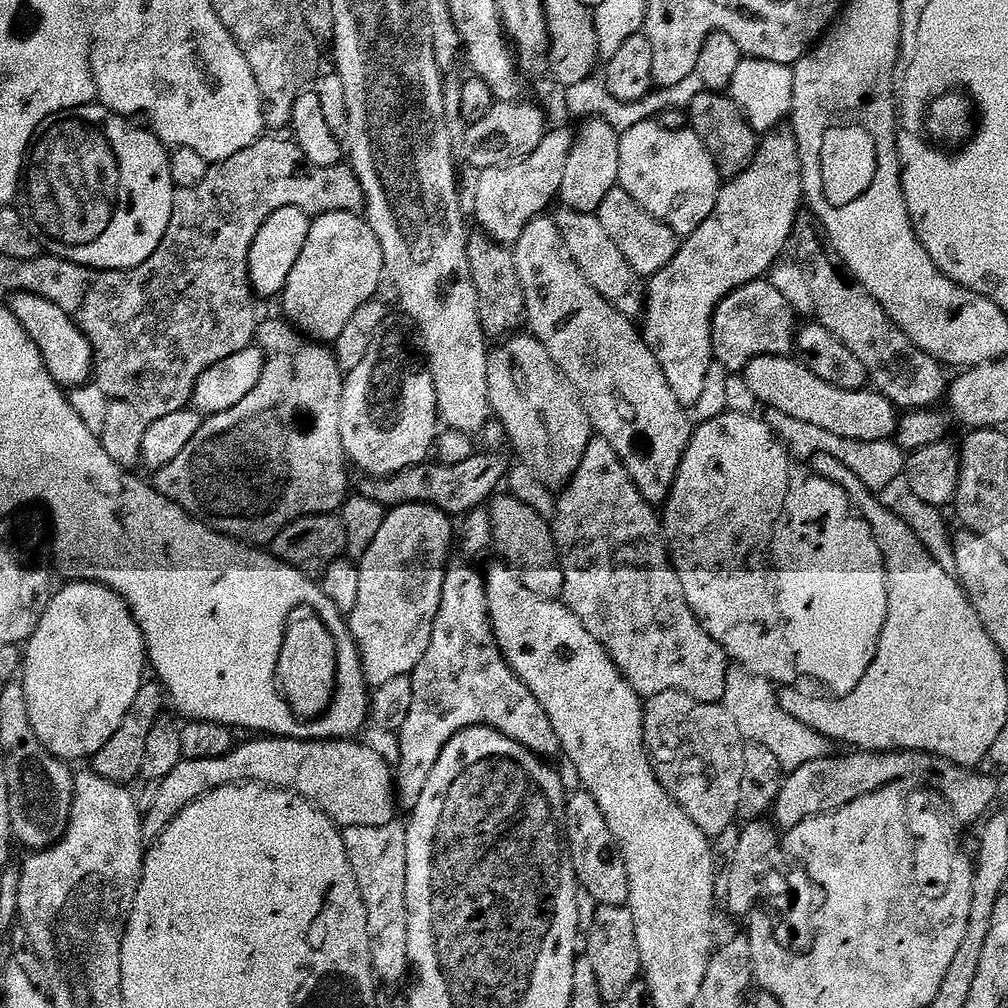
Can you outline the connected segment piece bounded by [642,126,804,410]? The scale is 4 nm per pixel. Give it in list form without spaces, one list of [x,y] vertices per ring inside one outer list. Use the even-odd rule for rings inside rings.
[[[788,126],[771,129],[765,136],[768,137],[759,141],[754,162],[750,162],[745,172],[721,187],[710,218],[706,218],[706,222],[702,222],[694,234],[686,237],[672,261],[658,274],[651,276],[646,284],[646,307],[642,317],[644,341],[650,346],[654,358],[658,358],[662,374],[666,374],[666,382],[670,382],[670,390],[674,390],[678,402],[682,402],[682,406],[689,410],[695,409],[706,383],[706,370],[710,370],[714,362],[712,319],[716,308],[722,298],[729,296],[735,288],[746,286],[771,273],[777,261],[785,255],[784,247],[787,244],[789,247],[793,239],[792,227],[802,210],[804,179],[798,138]]]

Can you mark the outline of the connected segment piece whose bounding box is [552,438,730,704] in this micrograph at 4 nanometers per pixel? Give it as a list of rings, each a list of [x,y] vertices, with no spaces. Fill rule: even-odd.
[[[594,438],[590,442],[590,446],[586,446],[582,466],[578,466],[578,470],[572,481],[569,482],[568,487],[559,493],[554,520],[552,534],[556,538],[560,565],[564,575],[563,603],[567,604],[569,610],[580,619],[582,626],[586,626],[586,630],[590,630],[590,634],[594,634],[594,638],[610,654],[610,658],[616,663],[618,670],[626,678],[626,682],[630,682],[632,689],[642,698],[657,696],[663,692],[685,692],[698,702],[721,703],[726,694],[726,674],[730,667],[728,656],[722,650],[722,646],[718,646],[718,642],[714,642],[714,638],[710,638],[710,634],[700,625],[700,620],[694,614],[694,610],[690,610],[690,602],[686,602],[686,594],[682,594],[682,582],[678,582],[678,574],[672,565],[672,557],[668,554],[668,545],[661,535],[661,517],[658,515],[657,509],[648,504],[646,498],[642,498],[638,486],[634,486],[634,482],[626,470],[624,461],[618,458],[614,446],[610,446],[610,442]]]

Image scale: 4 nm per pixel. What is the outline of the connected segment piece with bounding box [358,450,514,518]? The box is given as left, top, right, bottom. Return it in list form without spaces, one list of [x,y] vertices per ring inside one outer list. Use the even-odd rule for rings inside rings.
[[[480,450],[470,458],[466,458],[466,462],[453,465],[425,462],[396,472],[392,476],[364,478],[358,492],[359,495],[383,504],[388,510],[398,507],[399,504],[433,504],[436,508],[447,512],[449,516],[460,518],[479,509],[493,497],[497,491],[495,488],[505,483],[513,467],[514,460],[511,459],[513,460],[513,457],[504,450]]]

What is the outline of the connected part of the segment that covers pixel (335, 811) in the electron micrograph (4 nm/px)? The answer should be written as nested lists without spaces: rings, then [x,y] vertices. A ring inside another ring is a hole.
[[[251,738],[244,743],[237,743],[226,754],[216,758],[198,758],[197,760],[181,760],[166,778],[155,785],[156,793],[152,796],[152,805],[146,808],[142,819],[144,822],[144,839],[154,842],[168,831],[168,824],[186,806],[195,800],[213,792],[215,788],[225,788],[227,784],[243,784],[255,782],[273,788],[287,788],[298,796],[304,797],[325,812],[333,824],[341,829],[350,826],[386,826],[397,819],[398,805],[394,791],[394,772],[381,754],[375,753],[370,745],[364,745],[352,738],[343,740],[289,740],[287,738]]]

